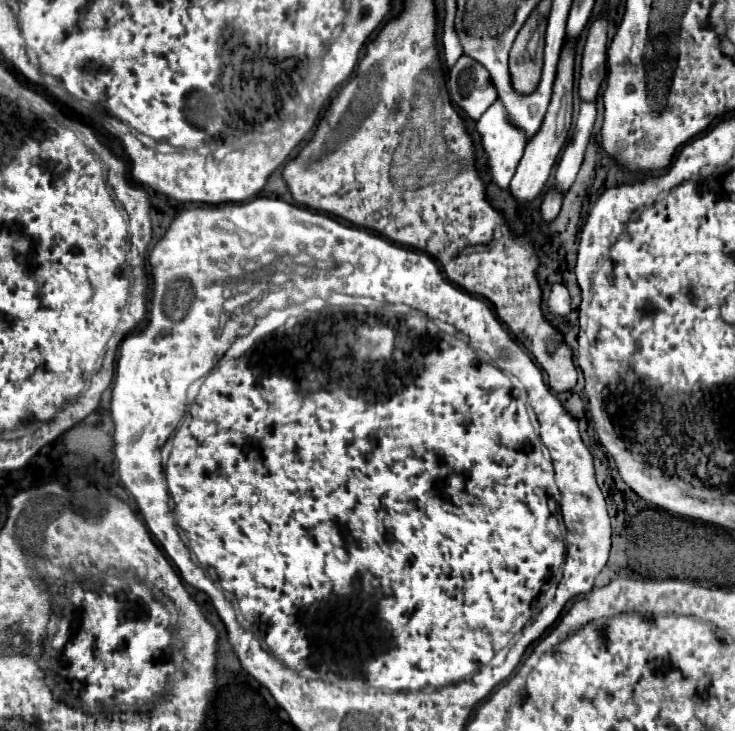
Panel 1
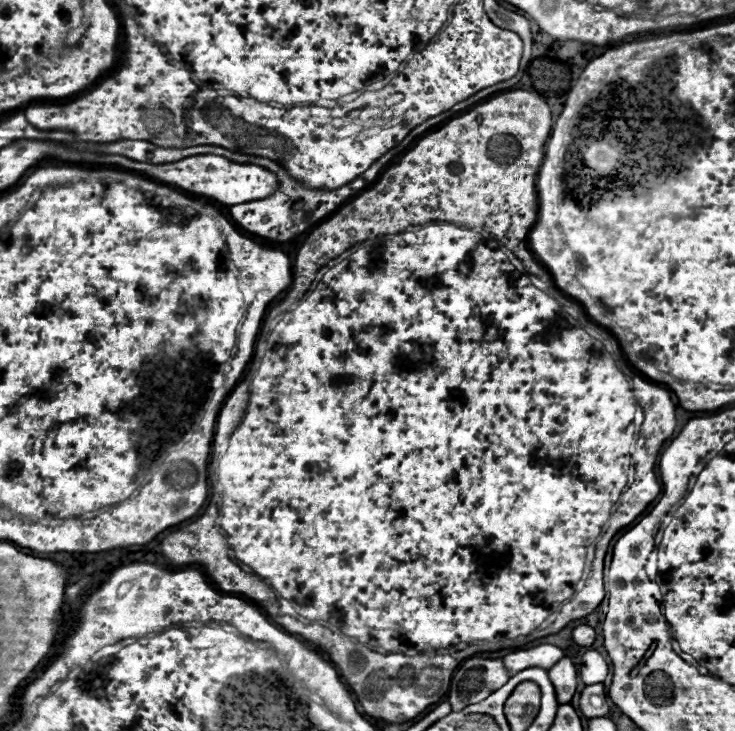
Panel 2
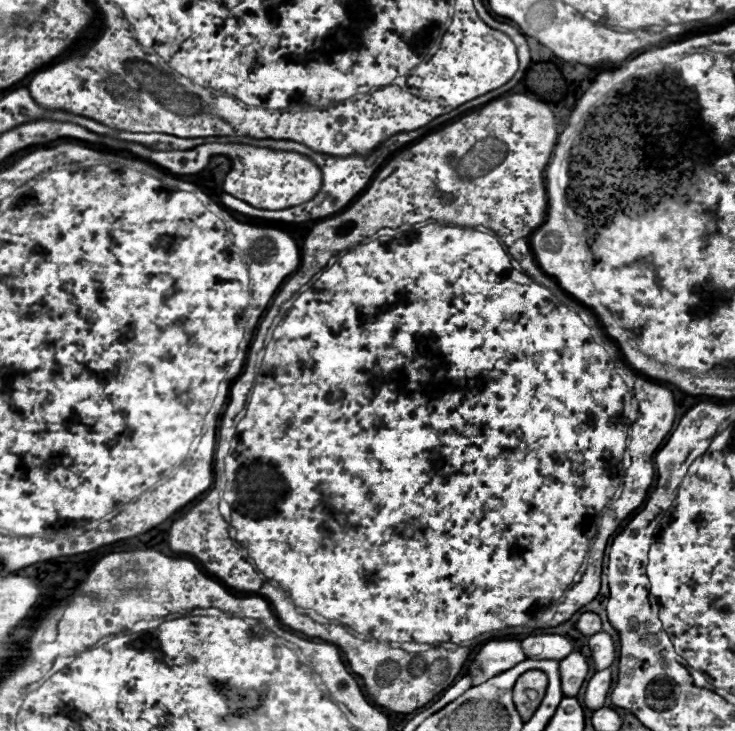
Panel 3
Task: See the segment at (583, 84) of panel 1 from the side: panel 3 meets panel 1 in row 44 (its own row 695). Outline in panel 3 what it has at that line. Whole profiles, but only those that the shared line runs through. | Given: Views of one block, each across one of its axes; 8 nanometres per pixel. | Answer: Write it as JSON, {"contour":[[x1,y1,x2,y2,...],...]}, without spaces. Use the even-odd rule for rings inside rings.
{"contour":[[610,670,596,672,596,674,590,678,588,686,586,686,586,696,584,696,586,708,590,708,590,710,602,708,606,696,608,696,610,684,612,684,612,672,610,672]]}

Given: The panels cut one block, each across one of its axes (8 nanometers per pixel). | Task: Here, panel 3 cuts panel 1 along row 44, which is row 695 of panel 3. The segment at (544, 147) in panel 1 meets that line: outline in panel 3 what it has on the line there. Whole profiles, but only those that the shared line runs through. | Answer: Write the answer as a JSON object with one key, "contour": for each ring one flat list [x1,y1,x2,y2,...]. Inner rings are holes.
{"contour":[[572,652,564,660,560,660,560,678,564,696,576,696,586,674,588,674,588,662,580,652]]}

